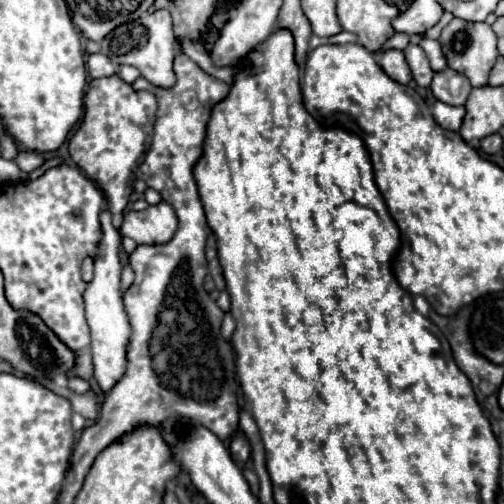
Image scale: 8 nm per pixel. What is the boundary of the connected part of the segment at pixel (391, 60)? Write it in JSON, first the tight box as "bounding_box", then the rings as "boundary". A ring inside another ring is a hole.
{"bounding_box":[376,50,412,84],"boundary":[[[388,50],[380,56],[376,56],[376,60],[392,80],[396,80],[400,84],[408,84],[412,80],[412,74],[410,74],[410,68],[406,64],[402,50]]]}

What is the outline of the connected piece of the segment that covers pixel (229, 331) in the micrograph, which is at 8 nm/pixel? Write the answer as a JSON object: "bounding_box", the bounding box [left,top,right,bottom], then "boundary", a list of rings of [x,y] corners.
{"bounding_box":[220,312,236,340],"boundary":[[[226,312],[224,314],[224,318],[222,321],[221,328],[220,328],[221,336],[225,340],[230,340],[230,338],[235,330],[235,327],[236,327],[236,323],[235,323],[235,320],[234,320],[232,314],[230,312]]]}

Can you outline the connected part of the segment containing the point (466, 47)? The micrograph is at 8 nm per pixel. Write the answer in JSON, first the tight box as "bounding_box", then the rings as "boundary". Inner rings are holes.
{"bounding_box":[438,18,498,88],"boundary":[[[454,18],[442,30],[438,42],[442,46],[446,60],[448,60],[448,66],[452,70],[464,74],[474,88],[484,86],[488,82],[488,72],[498,58],[498,50],[496,50],[496,34],[492,32],[492,28],[486,22],[466,22],[466,20]]]}

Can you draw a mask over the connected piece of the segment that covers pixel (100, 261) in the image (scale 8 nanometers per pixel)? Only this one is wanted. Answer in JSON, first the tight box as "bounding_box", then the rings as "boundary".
{"bounding_box":[84,210,130,394],"boundary":[[[108,210],[100,212],[100,226],[102,226],[102,238],[100,238],[96,260],[94,260],[94,278],[86,284],[84,302],[86,302],[88,326],[92,330],[90,350],[92,350],[92,362],[94,362],[94,378],[98,380],[102,392],[106,394],[126,370],[126,346],[130,338],[130,324],[122,306],[122,292],[120,292],[122,264],[118,258],[118,250],[120,250],[122,236],[112,226]]]}

